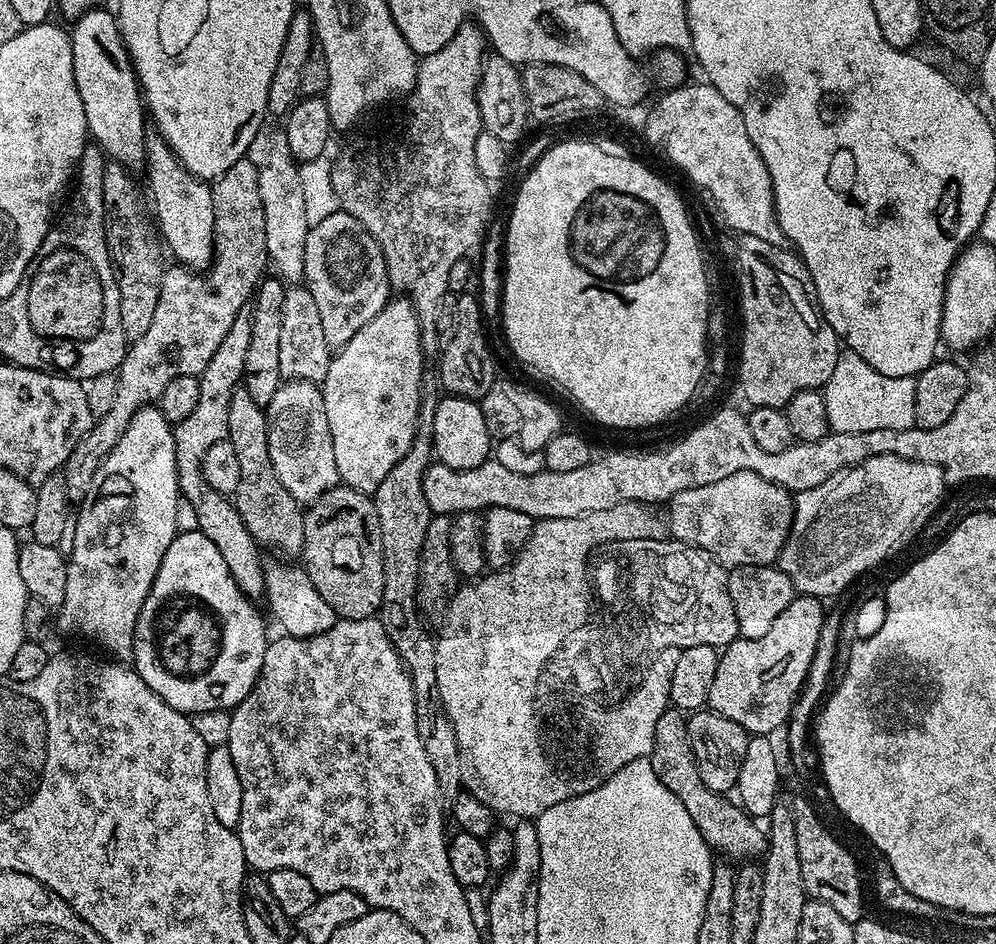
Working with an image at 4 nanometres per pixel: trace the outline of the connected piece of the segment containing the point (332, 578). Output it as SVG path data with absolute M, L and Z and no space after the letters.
M341 482L307 505L302 566L310 574L310 582L314 582L314 590L330 602L339 619L376 616L382 606L384 559L375 499Z

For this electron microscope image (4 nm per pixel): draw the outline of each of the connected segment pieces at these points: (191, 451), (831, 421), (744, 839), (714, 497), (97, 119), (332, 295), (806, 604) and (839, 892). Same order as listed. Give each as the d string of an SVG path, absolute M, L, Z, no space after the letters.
M246 307L234 318L225 338L215 348L206 369L200 373L198 404L194 406L194 414L181 424L175 425L176 433L176 473L180 483L180 494L183 499L194 506L198 518L198 530L218 546L226 566L230 566L230 574L234 582L244 591L249 600L256 602L264 596L265 563L260 562L262 549L256 539L246 530L236 513L235 503L227 495L218 493L211 488L210 483L203 477L203 458L215 443L228 439L228 423L230 422L230 400L244 377L247 347L250 346L250 322L252 309Z
M841 351L838 366L834 366L834 374L830 374L822 391L828 427L833 432L906 430L916 424L916 377L890 378L886 374L878 374L870 362L853 352Z
M669 706L658 718L658 726L654 732L654 750L651 757L654 774L658 774L658 782L686 806L686 814L694 818L694 826L698 826L698 834L708 843L713 853L722 855L732 862L752 862L763 857L768 850L768 838L763 827L760 828L755 819L749 816L735 799L723 792L710 790L702 782L698 774L698 762L694 758L694 750L690 750L690 734L688 733L688 716L681 709Z
M739 471L727 475L719 482L679 491L668 501L668 507L670 510L666 518L669 533L672 532L671 537L675 541L699 546L731 570L746 565L770 566L779 559L780 550L792 529L795 499L788 489L754 474L753 471Z
M103 7L84 12L71 25L74 82L78 86L78 98L82 98L82 110L86 110L88 134L95 147L102 149L109 161L121 164L123 168L143 169L146 164L144 140L150 134L149 129L144 129L146 105L140 91L140 81L132 69L132 59L128 57L128 50L124 47L123 38L120 37L120 25L115 15L108 11L107 7Z
M339 210L309 227L305 242L303 283L313 295L322 318L329 349L339 350L362 330L360 320L370 322L388 305L390 285L388 271L378 242L346 211Z
M797 595L795 600L774 618L774 626L762 638L745 640L737 638L720 652L718 670L710 685L707 707L738 722L752 736L771 737L785 727L792 712L794 702L805 687L804 679L809 679L814 654L818 650L818 634L822 626L826 608L817 597Z
M804 796L790 800L794 830L798 833L798 858L802 858L802 882L805 893L811 899L821 900L834 906L846 922L855 924L865 919L864 884L860 881L860 868L852 852L820 821L816 808Z

